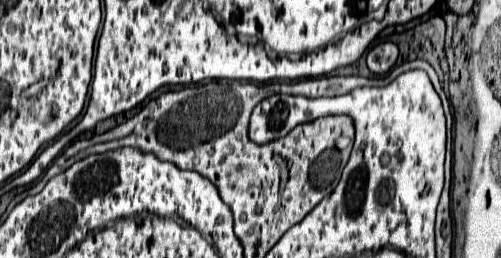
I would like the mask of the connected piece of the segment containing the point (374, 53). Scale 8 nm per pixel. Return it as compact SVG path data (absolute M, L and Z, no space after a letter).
M378 42L366 54L366 66L374 74L386 74L398 58L398 46L392 42Z

